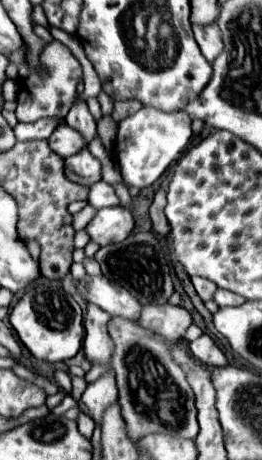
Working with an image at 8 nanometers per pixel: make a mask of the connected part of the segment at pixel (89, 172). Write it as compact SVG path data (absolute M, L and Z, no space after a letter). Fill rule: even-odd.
M88 149L78 151L78 155L64 159L66 177L78 185L90 185L100 181L100 161L90 155Z

